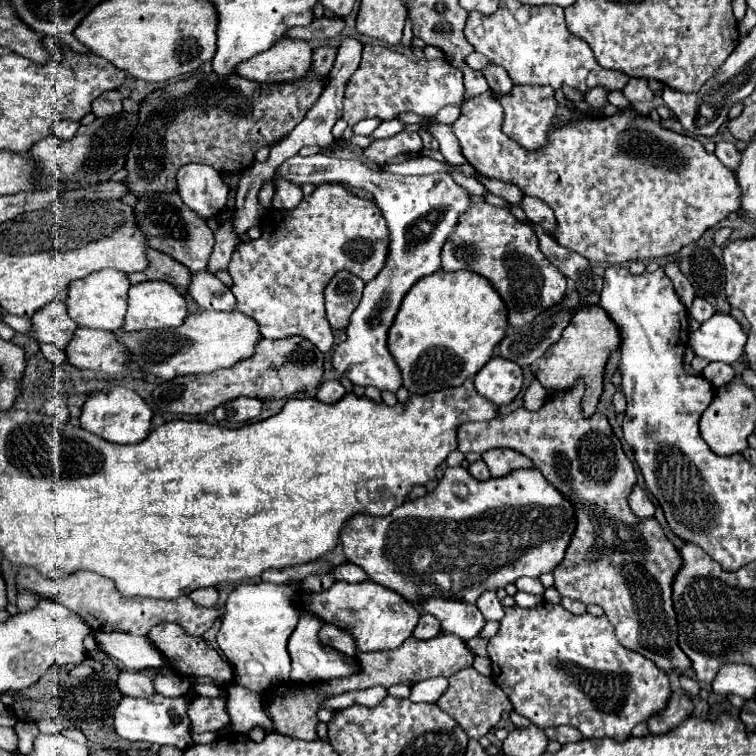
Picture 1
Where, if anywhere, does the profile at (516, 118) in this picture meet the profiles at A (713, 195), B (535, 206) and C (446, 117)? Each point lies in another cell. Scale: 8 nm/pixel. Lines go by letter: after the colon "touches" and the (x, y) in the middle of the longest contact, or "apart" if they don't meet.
A: touches (514, 139)
B: apart
C: apart

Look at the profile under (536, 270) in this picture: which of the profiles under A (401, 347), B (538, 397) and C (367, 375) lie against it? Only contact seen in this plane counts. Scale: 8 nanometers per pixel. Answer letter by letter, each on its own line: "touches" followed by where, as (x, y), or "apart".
A: touches (490, 283)
B: apart
C: touches (448, 235)

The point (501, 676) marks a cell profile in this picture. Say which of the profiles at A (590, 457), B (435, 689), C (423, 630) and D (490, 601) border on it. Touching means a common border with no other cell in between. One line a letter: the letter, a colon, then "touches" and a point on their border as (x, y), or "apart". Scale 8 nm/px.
A: touches (633, 649)
B: apart
C: apart
D: touches (502, 616)

